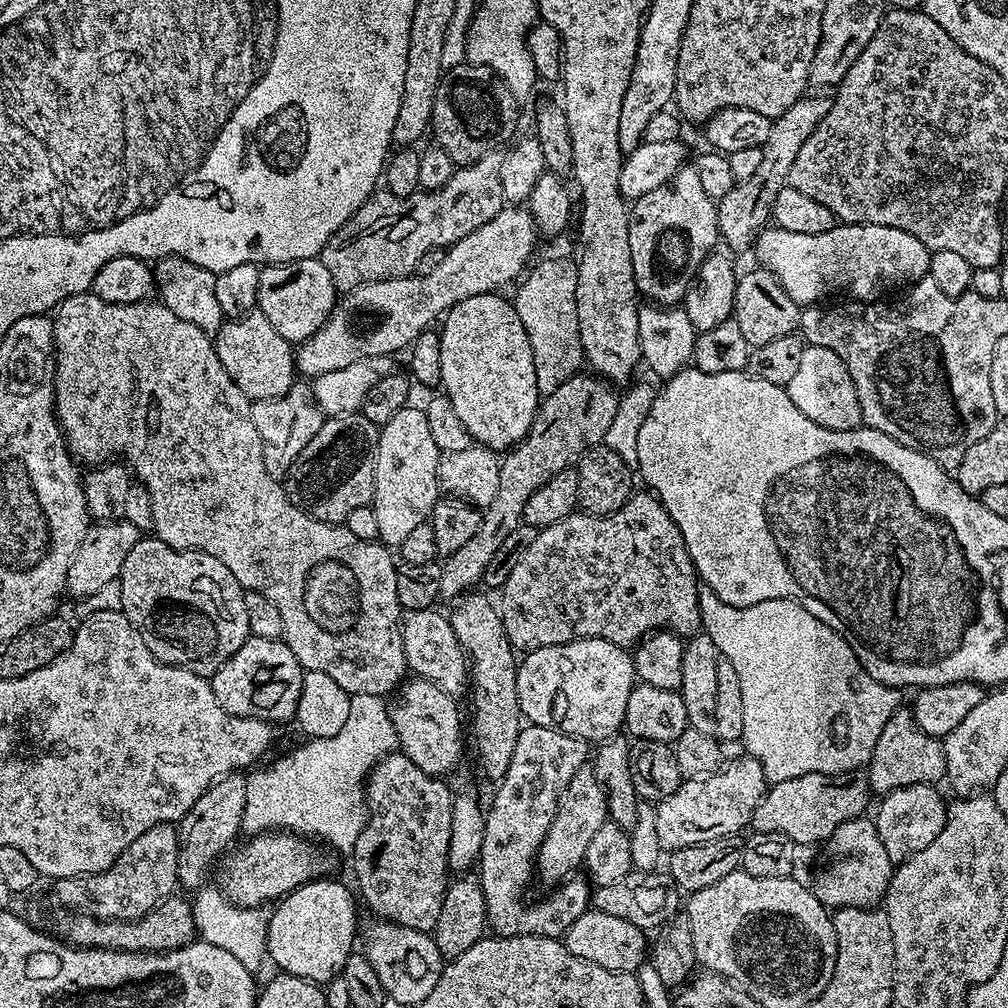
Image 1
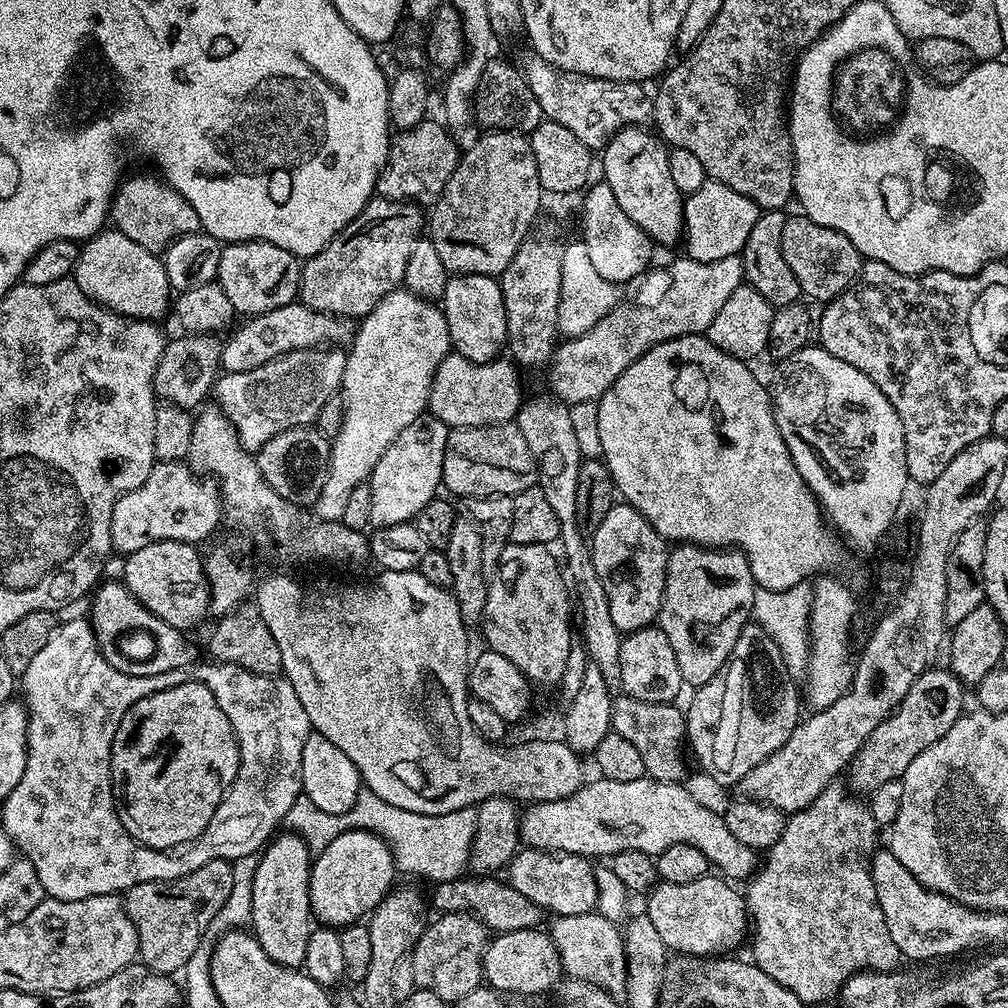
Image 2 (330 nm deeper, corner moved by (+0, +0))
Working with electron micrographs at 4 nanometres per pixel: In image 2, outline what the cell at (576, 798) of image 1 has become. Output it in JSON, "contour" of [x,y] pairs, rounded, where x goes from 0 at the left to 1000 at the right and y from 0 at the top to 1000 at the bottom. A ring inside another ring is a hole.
{"contour":[[[444,905],[432,910],[409,939],[411,974],[441,994],[461,990],[480,972],[480,943],[484,940],[485,922],[465,905]]]}

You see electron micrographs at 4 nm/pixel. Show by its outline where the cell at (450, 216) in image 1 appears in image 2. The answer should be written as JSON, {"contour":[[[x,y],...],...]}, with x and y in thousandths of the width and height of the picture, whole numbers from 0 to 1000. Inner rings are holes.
{"contour":[[[370,196],[341,227],[317,250],[309,251],[298,267],[297,301],[328,313],[360,315],[383,292],[394,289],[400,283],[403,260],[411,240],[418,237],[423,214],[418,203],[404,198]]]}

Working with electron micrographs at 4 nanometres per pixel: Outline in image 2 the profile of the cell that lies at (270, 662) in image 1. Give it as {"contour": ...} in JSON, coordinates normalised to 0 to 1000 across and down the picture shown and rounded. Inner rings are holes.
{"contour":[[[103,577],[94,584],[89,595],[89,618],[95,630],[95,640],[99,642],[99,648],[113,661],[113,665],[121,665],[121,669],[130,671],[148,671],[149,669],[161,669],[172,667],[178,663],[187,663],[195,658],[194,643],[187,639],[182,626],[157,613],[157,609],[149,609],[133,589],[129,589],[122,578]],[[119,627],[144,627],[151,631],[151,639],[155,644],[148,655],[126,655],[117,645],[119,641]]]}

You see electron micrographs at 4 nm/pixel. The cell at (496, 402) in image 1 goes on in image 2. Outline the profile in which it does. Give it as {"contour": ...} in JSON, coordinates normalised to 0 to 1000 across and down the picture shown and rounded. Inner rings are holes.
{"contour":[[[478,272],[445,273],[438,295],[438,309],[444,320],[451,352],[461,353],[471,361],[481,361],[493,356],[504,340],[502,331],[502,304],[496,279]]]}

